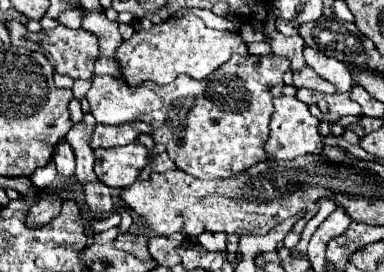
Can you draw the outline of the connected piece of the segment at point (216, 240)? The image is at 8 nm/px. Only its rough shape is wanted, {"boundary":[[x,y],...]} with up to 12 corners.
{"boundary":[[225,234],[197,236],[197,242],[209,252],[223,252]]}

